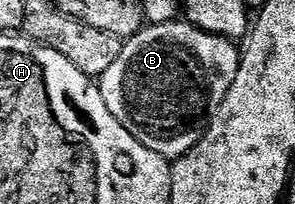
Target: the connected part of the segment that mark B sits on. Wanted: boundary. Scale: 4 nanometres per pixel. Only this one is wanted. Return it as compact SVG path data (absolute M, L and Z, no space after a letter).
M176 21L174 23L153 23L144 26L143 30L138 31L132 39L124 42L121 53L117 57L117 61L113 61L113 65L109 65L109 69L105 69L105 73L101 76L97 83L97 90L100 99L103 100L105 109L113 116L116 123L127 131L138 143L142 143L152 148L158 155L166 156L168 154L167 147L163 143L171 143L178 135L183 135L187 131L187 127L183 123L191 123L195 119L195 111L202 109L206 103L210 105L218 104L233 85L233 81L237 77L237 69L239 68L239 52L240 48L236 46L232 40L226 39L224 35L211 35L208 31L203 31L200 27L194 27L193 24L186 21Z

